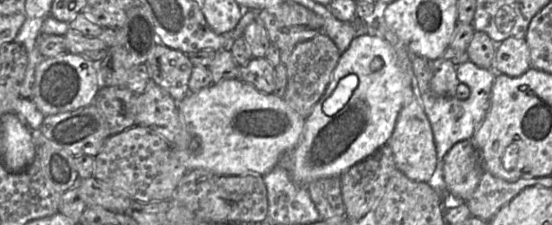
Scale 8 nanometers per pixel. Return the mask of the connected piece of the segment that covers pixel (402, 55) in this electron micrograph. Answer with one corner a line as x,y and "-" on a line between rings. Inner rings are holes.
383,16
375,20
375,34
381,36
392,47
397,58
397,64
403,73
404,105
398,115
393,133
388,141
396,168
410,180
415,182
428,182
434,177
436,170
436,148
430,123
423,110
417,79
408,58
408,49
386,26

